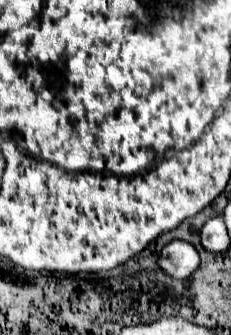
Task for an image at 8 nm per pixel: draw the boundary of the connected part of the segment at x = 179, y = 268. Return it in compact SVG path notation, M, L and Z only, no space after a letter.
M173 240L169 242L159 256L159 266L175 278L189 278L199 266L199 252L191 242Z

